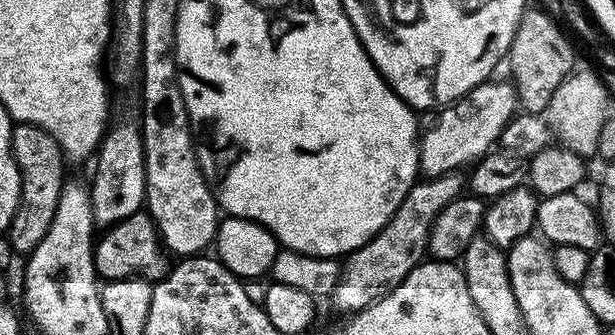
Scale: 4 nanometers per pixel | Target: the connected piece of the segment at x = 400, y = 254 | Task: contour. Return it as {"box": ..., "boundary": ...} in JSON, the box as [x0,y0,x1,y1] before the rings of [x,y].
{"box":[329,171,464,317],"boundary":[[[450,171],[444,175],[420,178],[411,186],[409,193],[405,193],[405,201],[397,205],[389,222],[365,245],[342,260],[339,283],[329,297],[329,303],[340,311],[340,316],[347,317],[356,311],[364,311],[397,285],[401,285],[411,270],[424,262],[428,254],[430,227],[437,220],[441,209],[461,195],[464,190],[461,176],[459,171]]]}

